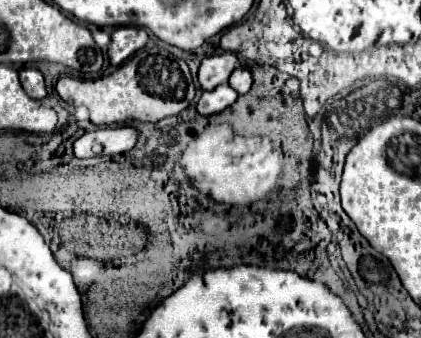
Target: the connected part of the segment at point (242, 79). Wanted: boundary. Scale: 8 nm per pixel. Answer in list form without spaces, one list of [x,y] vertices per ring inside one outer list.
[[[236,67],[236,69],[232,71],[228,83],[230,83],[230,87],[232,87],[236,93],[240,93],[240,95],[248,93],[248,91],[250,91],[250,85],[252,85],[250,71],[248,71],[246,67]]]

